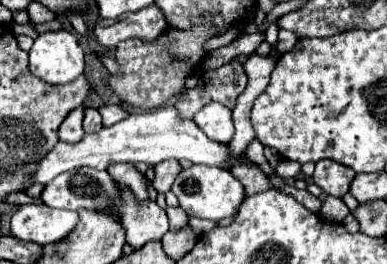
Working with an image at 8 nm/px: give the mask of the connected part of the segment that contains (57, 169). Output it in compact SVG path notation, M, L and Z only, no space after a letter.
M160 107L154 111L146 111L146 113L130 113L130 117L120 121L120 125L102 129L98 133L86 133L76 143L66 143L66 141L56 143L52 153L48 153L40 161L40 165L32 177L32 183L46 185L56 175L70 171L70 169L84 167L84 165L94 167L94 169L108 169L108 165L114 165L114 163L144 161L148 165L158 165L164 159L178 159L178 161L188 159L192 163L216 165L216 167L224 167L224 169L232 169L238 163L252 163L244 153L234 155L228 145L208 139L206 133L196 127L194 121L178 119L178 113L174 107Z

